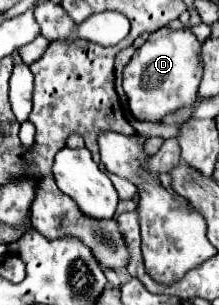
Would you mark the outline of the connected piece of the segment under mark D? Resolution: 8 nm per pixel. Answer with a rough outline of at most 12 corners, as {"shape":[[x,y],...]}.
{"shape":[[161,28],[123,70],[129,112],[159,124],[197,102],[201,42]]}

